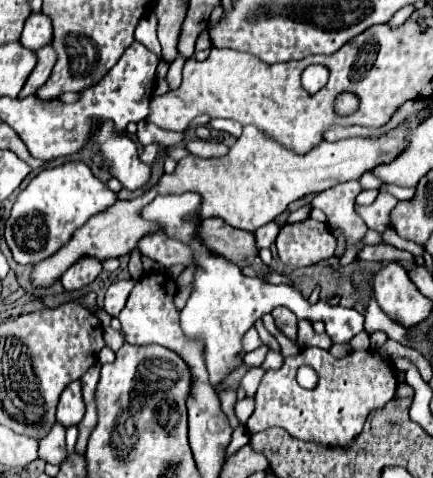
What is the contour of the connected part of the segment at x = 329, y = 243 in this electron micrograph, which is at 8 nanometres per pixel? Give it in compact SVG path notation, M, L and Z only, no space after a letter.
M307 218L297 224L285 224L279 232L279 260L285 266L297 268L297 266L313 266L321 260L329 260L335 256L337 243L326 223Z

